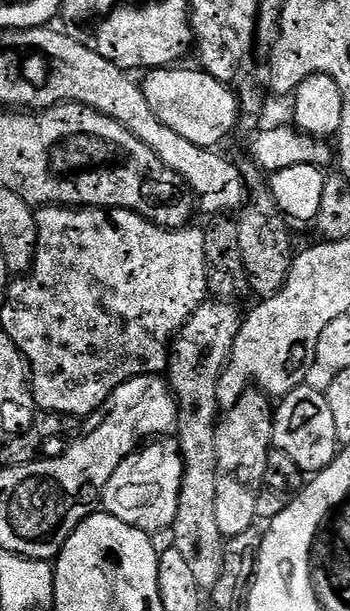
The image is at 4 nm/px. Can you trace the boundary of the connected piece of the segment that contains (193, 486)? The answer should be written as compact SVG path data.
M205 299L190 315L180 332L170 342L166 380L178 402L178 429L180 437L178 444L180 453L184 456L184 478L182 491L178 501L178 515L174 519L170 530L170 537L174 540L174 548L182 551L186 564L190 566L194 579L198 579L201 590L210 591L214 583L218 583L218 575L222 575L222 559L224 558L224 542L226 538L222 531L218 531L218 443L216 442L216 426L218 424L218 387L220 376L228 366L228 359L232 355L232 348L238 339L242 309L239 304L228 299Z

